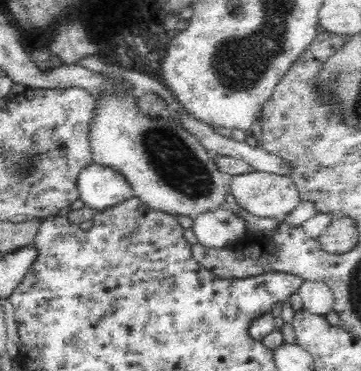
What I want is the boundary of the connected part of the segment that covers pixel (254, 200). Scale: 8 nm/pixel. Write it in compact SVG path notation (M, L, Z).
M251 172L228 177L229 192L243 210L283 221L301 201L290 176Z

